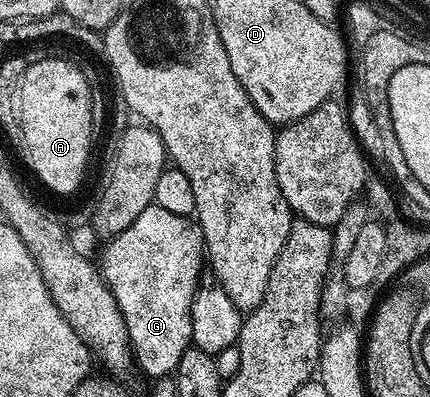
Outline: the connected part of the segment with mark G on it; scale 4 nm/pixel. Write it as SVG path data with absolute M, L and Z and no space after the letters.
M154 205L147 207L129 229L119 235L112 235L106 240L107 248L103 251L103 260L97 263L102 278L112 291L116 303L124 315L128 327L128 337L134 351L134 362L152 377L167 377L174 372L181 361L181 353L192 346L191 341L191 306L195 291L200 285L199 274L205 269L205 244L203 232L188 216L168 213Z

